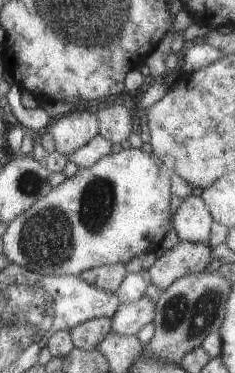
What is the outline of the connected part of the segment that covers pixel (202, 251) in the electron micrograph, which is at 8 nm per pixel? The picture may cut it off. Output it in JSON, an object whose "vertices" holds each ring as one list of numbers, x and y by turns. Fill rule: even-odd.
{"vertices":[[179,240,144,271,146,279,149,284,154,284,160,293,184,274,203,271,212,259,213,247,205,243]]}

